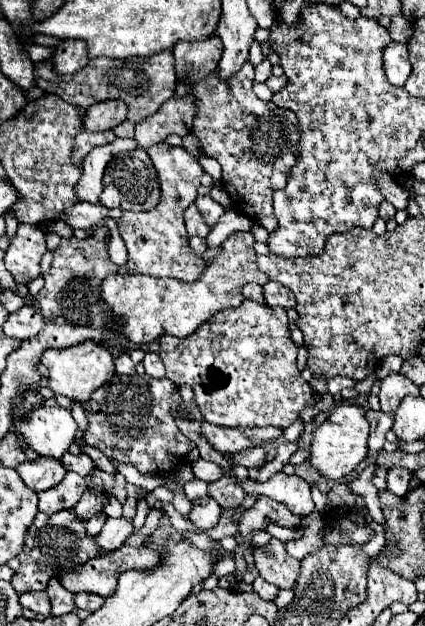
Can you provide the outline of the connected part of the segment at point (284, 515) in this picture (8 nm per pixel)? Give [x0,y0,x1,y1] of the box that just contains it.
[239,496,301,542]

